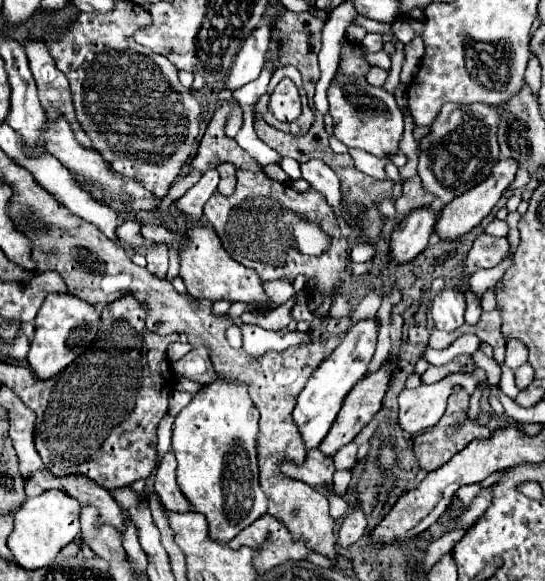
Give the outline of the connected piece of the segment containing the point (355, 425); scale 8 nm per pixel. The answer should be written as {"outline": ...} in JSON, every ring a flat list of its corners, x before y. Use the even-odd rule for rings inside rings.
{"outline":[[391,364,381,366,375,374,367,374,363,376,363,380,359,384,355,384,355,388,347,394,347,400,343,400,343,408,339,410,339,416,335,420,335,424,331,426,329,434,325,436,325,440,319,444,319,452,323,456,335,456,335,452,353,442,353,438,371,422,371,418,379,412,381,408,381,400,383,400,383,392,387,388,387,372,391,372]]}

